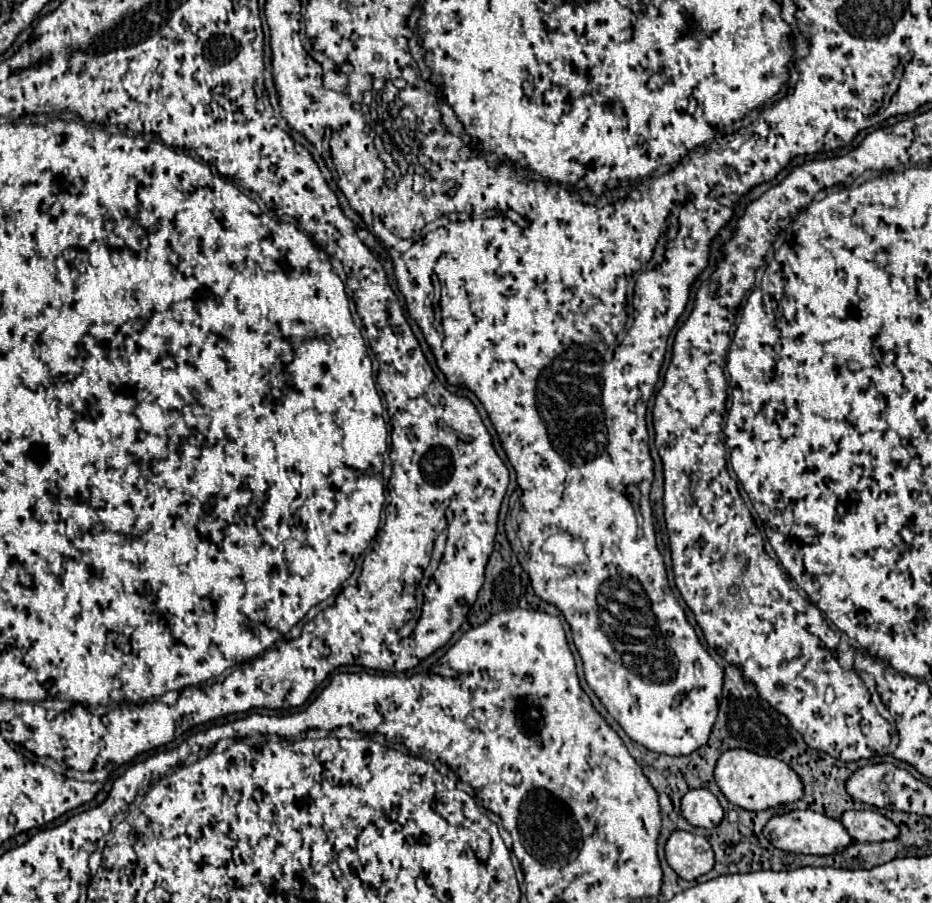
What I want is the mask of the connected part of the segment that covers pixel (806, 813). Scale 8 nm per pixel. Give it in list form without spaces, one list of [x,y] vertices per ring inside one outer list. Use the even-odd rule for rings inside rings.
[[[791,810],[787,814],[781,816],[773,816],[765,828],[763,828],[765,838],[779,850],[785,852],[795,852],[795,854],[833,854],[839,848],[845,848],[847,844],[851,844],[851,836],[847,834],[847,830],[843,828],[843,824],[839,820],[827,818],[825,814],[813,812],[813,810]]]

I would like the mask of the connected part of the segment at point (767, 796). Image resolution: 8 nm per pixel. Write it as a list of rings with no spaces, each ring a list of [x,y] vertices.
[[[743,748],[725,750],[715,766],[715,782],[725,798],[747,810],[767,810],[773,806],[795,802],[803,796],[803,784],[799,776],[781,760],[773,756],[761,756]]]

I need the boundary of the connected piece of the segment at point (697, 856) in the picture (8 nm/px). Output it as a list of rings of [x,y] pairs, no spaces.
[[[675,830],[665,844],[665,858],[669,866],[683,880],[695,880],[713,868],[713,850],[707,838]]]

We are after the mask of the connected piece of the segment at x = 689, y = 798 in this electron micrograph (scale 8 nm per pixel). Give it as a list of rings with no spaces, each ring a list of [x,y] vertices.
[[[707,788],[689,790],[681,798],[681,814],[691,826],[701,828],[715,828],[723,820],[723,808]]]

